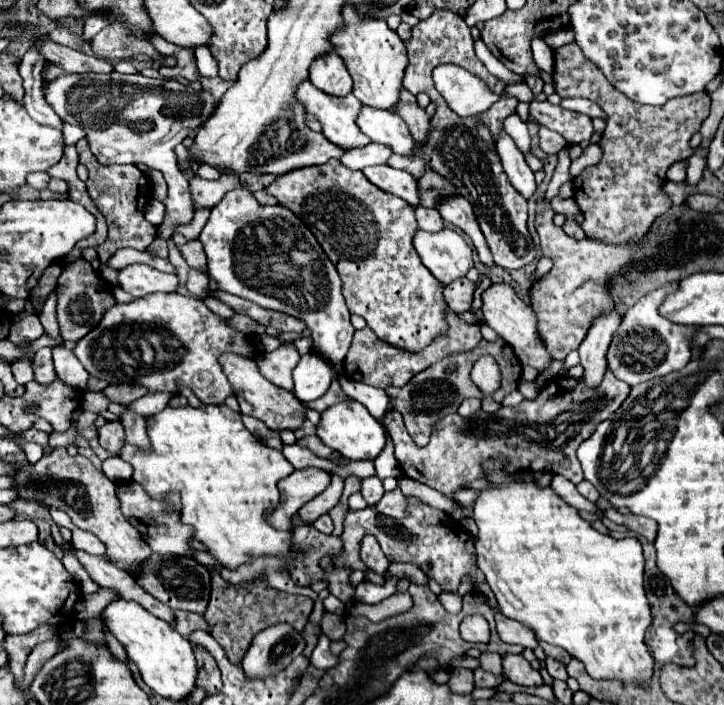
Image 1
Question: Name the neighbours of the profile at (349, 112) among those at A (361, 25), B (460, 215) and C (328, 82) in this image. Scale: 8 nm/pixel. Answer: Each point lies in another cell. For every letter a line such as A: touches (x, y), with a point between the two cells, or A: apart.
A: touches (357, 98)
B: apart
C: touches (326, 92)

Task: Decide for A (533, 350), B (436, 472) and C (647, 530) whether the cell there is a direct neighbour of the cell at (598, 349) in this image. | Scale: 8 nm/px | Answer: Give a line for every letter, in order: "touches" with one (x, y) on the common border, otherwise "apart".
A: apart
B: touches (584, 383)
C: apart

